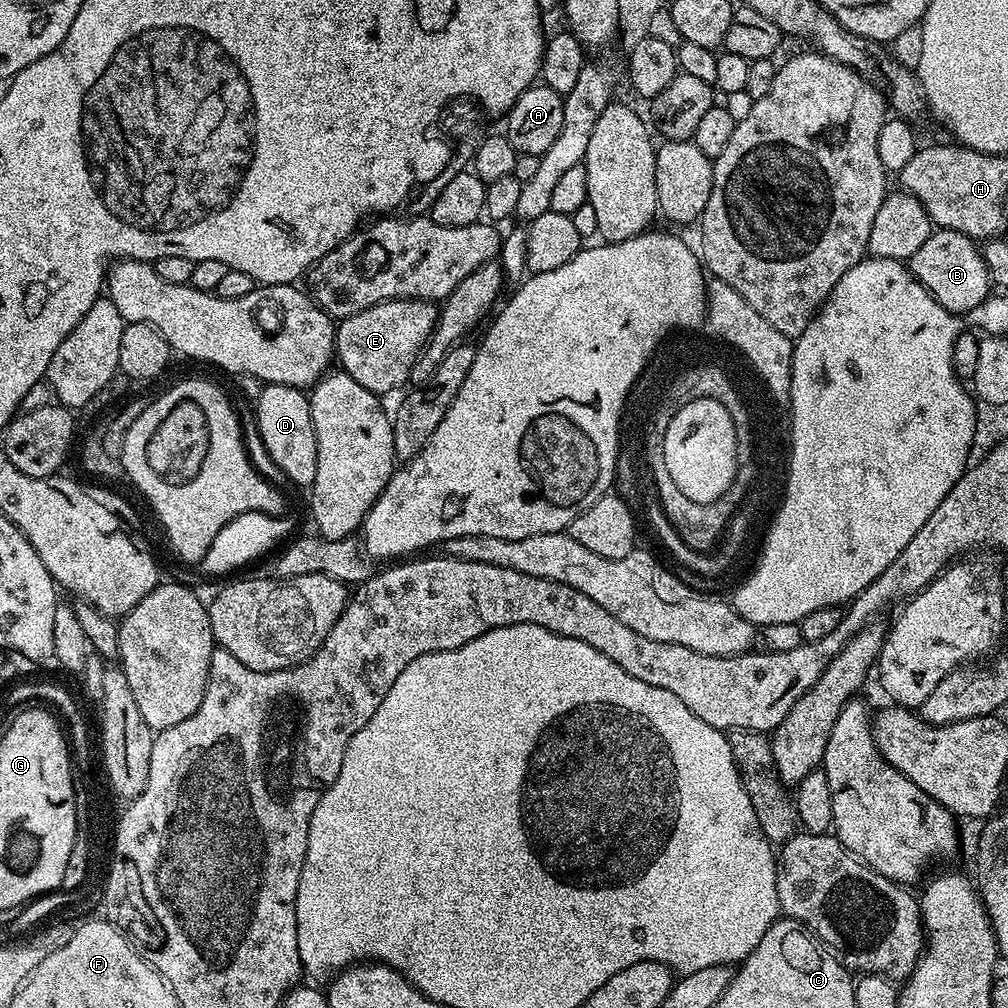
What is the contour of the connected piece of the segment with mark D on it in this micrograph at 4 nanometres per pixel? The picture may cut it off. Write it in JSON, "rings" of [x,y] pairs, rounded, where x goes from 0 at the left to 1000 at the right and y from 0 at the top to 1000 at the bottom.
{"rings":[[[263,381],[260,391],[252,398],[254,416],[252,422],[257,429],[268,454],[275,459],[286,475],[286,480],[309,485],[312,470],[315,470],[315,442],[312,431],[312,419],[308,411],[306,393],[299,386],[283,381]]]}

